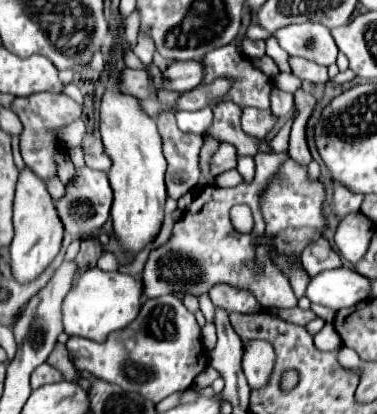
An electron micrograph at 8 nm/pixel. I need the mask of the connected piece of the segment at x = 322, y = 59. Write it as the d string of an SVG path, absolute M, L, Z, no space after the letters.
M303 22L291 24L273 34L281 48L285 48L291 56L301 56L313 60L321 66L331 66L337 60L337 46L335 40L323 24Z

